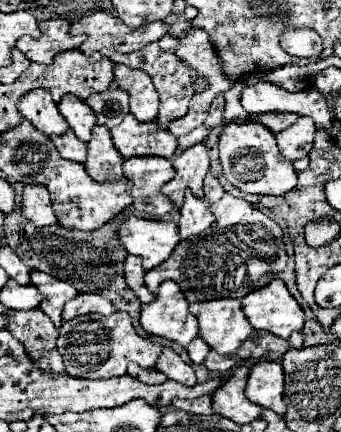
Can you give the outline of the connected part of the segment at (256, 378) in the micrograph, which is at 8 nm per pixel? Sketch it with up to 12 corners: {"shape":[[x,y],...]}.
{"shape":[[257,360],[245,394],[285,414],[285,374],[279,362]]}

